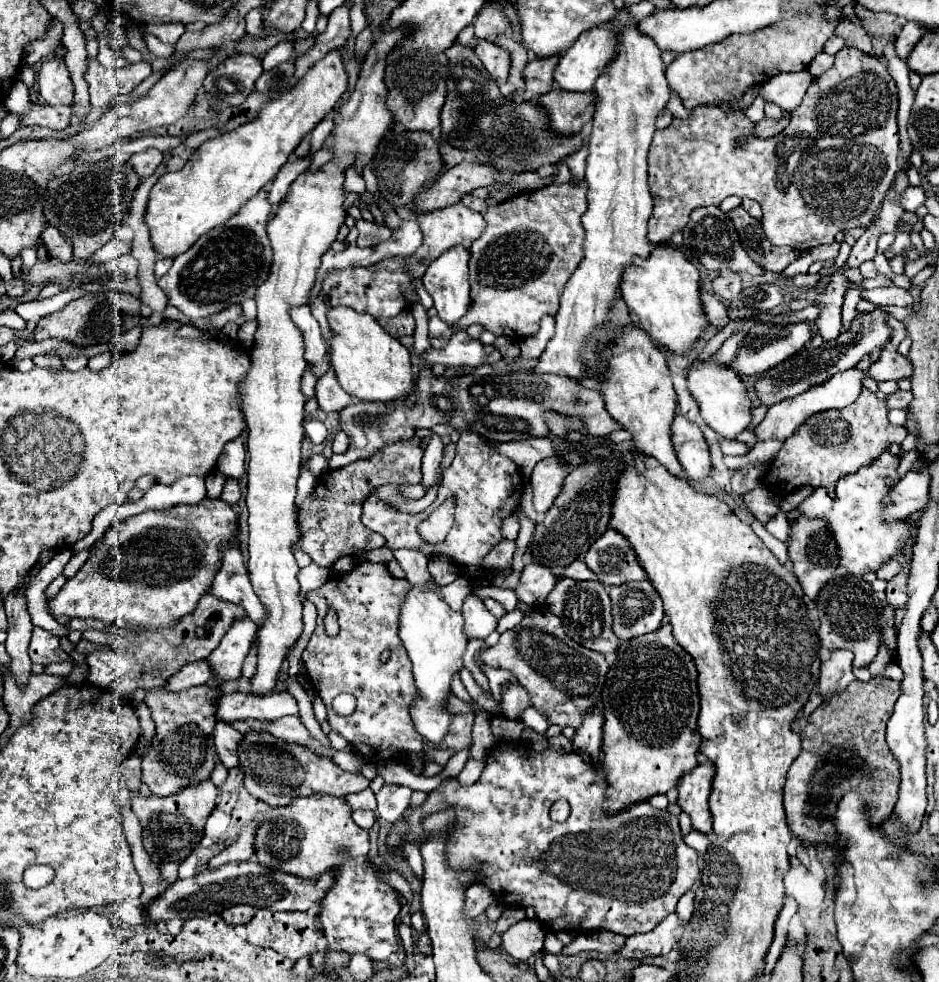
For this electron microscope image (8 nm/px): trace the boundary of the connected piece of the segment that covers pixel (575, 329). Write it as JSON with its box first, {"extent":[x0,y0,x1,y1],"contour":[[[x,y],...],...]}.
{"extent":[538,7,670,381],"contour":[[[622,7],[610,31],[618,35],[618,53],[606,73],[594,85],[598,95],[594,129],[588,139],[586,185],[588,211],[582,217],[586,229],[584,259],[564,287],[560,309],[556,313],[556,331],[548,341],[546,351],[538,359],[538,373],[564,373],[570,379],[582,381],[588,375],[578,353],[590,343],[594,327],[604,323],[604,317],[620,291],[620,277],[626,263],[634,257],[648,257],[650,241],[646,237],[646,221],[652,213],[652,197],[648,191],[648,149],[656,131],[656,117],[670,99],[670,87],[664,75],[658,45],[638,29],[638,21]]]}

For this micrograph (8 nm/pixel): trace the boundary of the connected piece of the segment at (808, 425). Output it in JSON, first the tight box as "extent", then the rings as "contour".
{"extent":[762,389,908,497],"contour":[[[862,389],[858,399],[844,409],[820,411],[818,415],[806,419],[792,437],[788,437],[782,449],[772,459],[772,469],[768,469],[762,483],[775,496],[788,495],[804,485],[826,487],[828,495],[835,497],[836,481],[844,475],[856,473],[862,465],[876,459],[890,443],[902,443],[908,431],[896,427],[888,421],[888,407],[868,389]]]}

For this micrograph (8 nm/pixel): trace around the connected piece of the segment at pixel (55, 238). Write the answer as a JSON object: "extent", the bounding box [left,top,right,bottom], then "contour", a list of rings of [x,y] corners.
{"extent":[41,226,73,263],"contour":[[[49,226],[47,227],[42,235],[41,239],[46,245],[49,254],[52,257],[56,257],[64,263],[71,261],[73,258],[73,250],[69,243],[67,243],[62,235],[60,235],[60,231],[56,229],[56,227]]]}

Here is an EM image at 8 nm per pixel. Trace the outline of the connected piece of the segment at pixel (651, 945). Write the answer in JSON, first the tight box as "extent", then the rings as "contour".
{"extent":[618,913,682,959],"contour":[[[676,913],[668,915],[654,931],[642,933],[642,935],[630,935],[624,943],[622,949],[618,949],[618,955],[624,959],[642,959],[642,957],[656,957],[656,955],[666,955],[674,949],[676,939],[674,939],[674,929],[682,925]]]}

